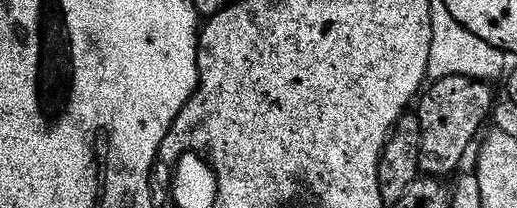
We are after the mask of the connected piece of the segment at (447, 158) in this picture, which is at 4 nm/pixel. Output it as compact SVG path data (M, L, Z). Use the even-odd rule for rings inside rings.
M441 75L420 92L415 103L421 130L418 172L429 177L445 177L448 171L458 170L456 167L460 165L469 142L478 138L481 122L490 118L495 102L492 86L492 82L472 79L469 75Z

